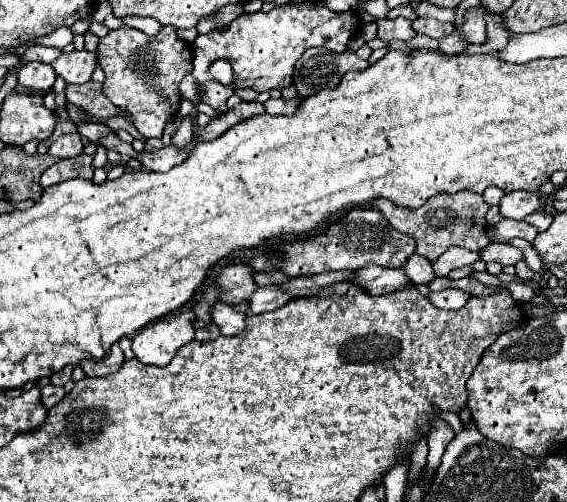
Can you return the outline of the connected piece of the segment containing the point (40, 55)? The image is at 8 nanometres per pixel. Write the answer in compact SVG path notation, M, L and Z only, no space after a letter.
M29 46L21 56L19 56L19 60L21 60L21 64L25 64L25 62L53 62L57 56L61 54L61 50L59 48L53 48L53 46Z

